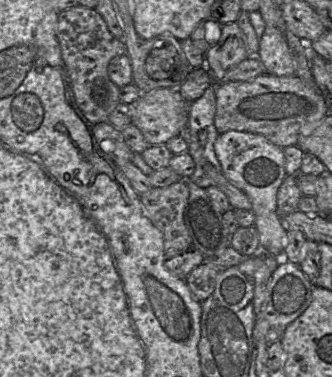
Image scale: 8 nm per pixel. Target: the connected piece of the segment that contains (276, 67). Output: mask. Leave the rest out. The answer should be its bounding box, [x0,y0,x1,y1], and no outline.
[256,25,296,77]

